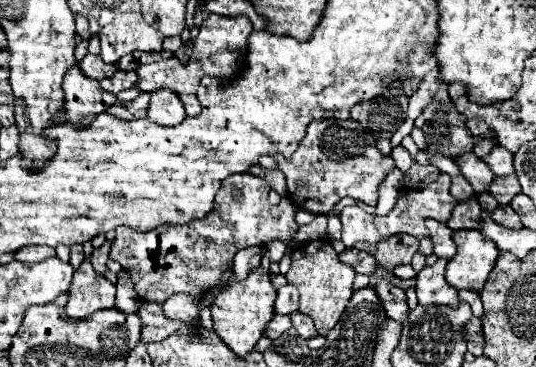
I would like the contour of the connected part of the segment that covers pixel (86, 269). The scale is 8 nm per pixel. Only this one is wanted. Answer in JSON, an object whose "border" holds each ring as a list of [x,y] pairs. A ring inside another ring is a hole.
{"border":[[[84,259],[78,271],[74,271],[70,299],[66,305],[66,313],[72,319],[84,319],[94,311],[112,309],[116,287],[100,273],[94,271],[92,263]]]}

